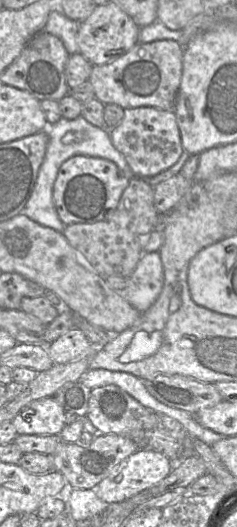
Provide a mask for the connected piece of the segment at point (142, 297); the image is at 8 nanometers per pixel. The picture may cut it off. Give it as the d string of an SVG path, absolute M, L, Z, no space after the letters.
M159 251L144 253L122 292L125 299L143 313L154 304L164 285L164 270Z

